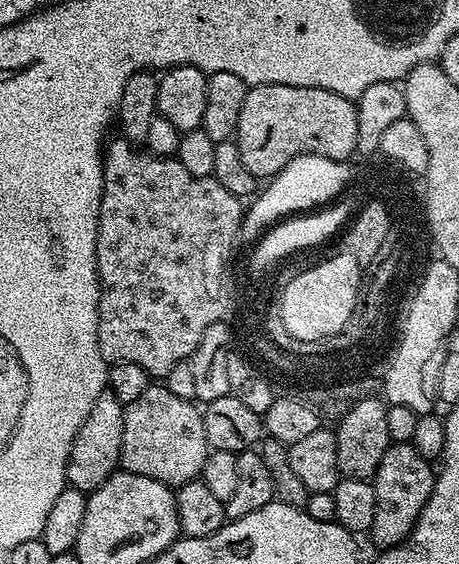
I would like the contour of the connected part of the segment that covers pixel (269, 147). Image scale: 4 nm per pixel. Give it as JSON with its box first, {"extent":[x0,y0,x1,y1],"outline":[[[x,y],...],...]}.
{"extent":[235,84,358,180],"outline":[[[271,84],[249,87],[243,100],[243,112],[239,112],[235,141],[239,148],[239,156],[243,156],[243,164],[247,164],[247,172],[251,172],[259,180],[268,180],[280,172],[288,162],[304,154],[323,156],[336,162],[352,159],[357,154],[358,136],[357,108],[350,99],[335,92],[327,92],[323,88]]]}

